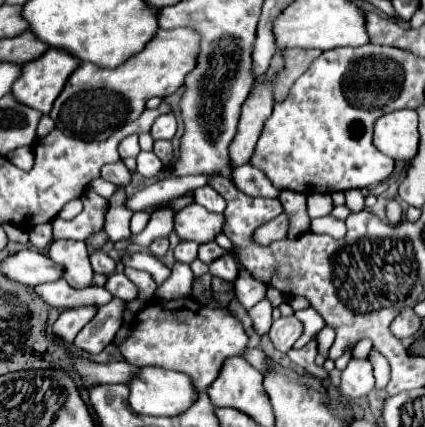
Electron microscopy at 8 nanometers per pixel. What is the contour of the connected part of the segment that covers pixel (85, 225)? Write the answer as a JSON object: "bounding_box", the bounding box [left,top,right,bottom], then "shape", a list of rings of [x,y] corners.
{"bounding_box":[52,189,108,241],"shape":[[[90,189],[82,197],[84,209],[78,217],[64,221],[60,217],[52,219],[52,231],[54,239],[74,239],[74,241],[86,241],[92,233],[98,233],[104,227],[104,217],[108,211],[108,199],[92,193]]]}

